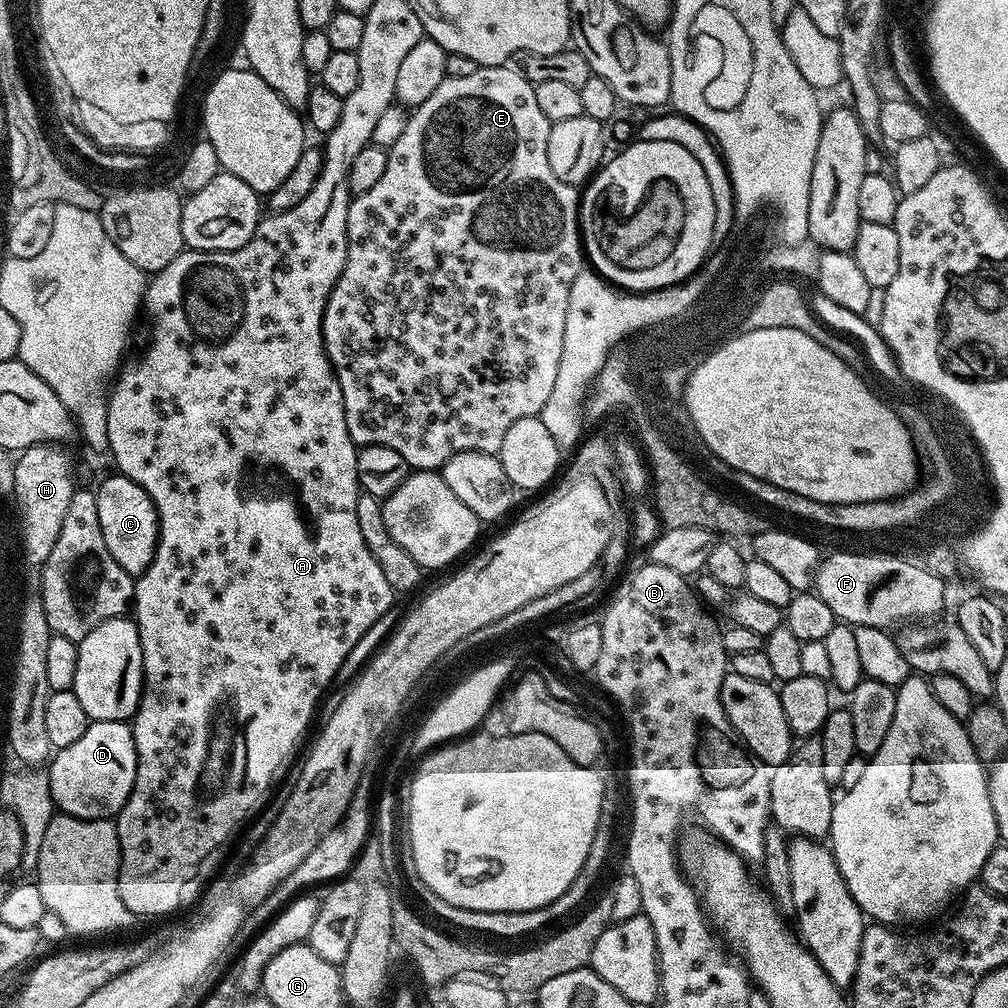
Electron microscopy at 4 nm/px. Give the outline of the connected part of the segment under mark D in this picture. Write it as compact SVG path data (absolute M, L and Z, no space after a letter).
M123 720L91 721L86 734L74 746L59 749L51 757L46 773L49 794L63 815L82 820L112 820L120 815L130 790L134 790L136 747L131 727Z

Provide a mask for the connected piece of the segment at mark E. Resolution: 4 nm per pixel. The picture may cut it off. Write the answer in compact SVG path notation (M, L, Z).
M478 66L474 74L467 78L454 78L445 76L442 86L426 98L426 102L415 105L412 117L408 125L400 132L400 137L390 144L388 161L386 162L386 174L370 186L370 190L353 195L348 206L348 253L346 254L346 266L334 286L334 290L328 296L328 305L324 311L324 348L328 351L328 357L332 368L336 372L338 382L342 386L342 402L346 410L346 430L350 430L350 438L358 446L365 444L377 444L378 446L390 446L397 454L406 458L409 469L422 472L443 469L445 462L454 458L459 452L490 452L499 453L502 446L502 438L518 418L530 418L539 416L540 411L546 408L546 398L550 398L550 390L554 390L554 382L558 375L558 362L562 362L562 334L566 334L566 306L570 303L570 286L574 286L574 278L582 271L580 256L582 260L582 233L578 223L578 188L577 185L562 182L562 178L554 175L550 170L550 158L546 158L546 142L550 138L552 124L542 114L538 107L536 89L526 77L515 67L497 66L486 68Z

